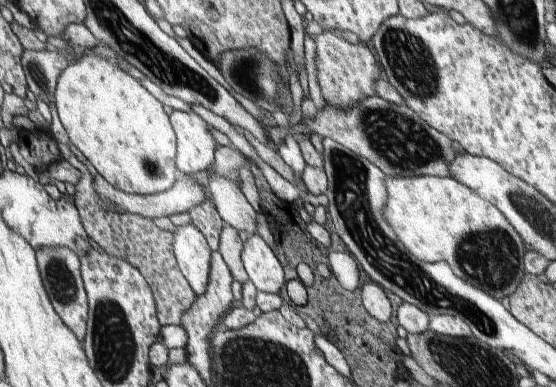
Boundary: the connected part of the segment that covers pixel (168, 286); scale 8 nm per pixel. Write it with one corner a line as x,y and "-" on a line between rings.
54,103
48,104
52,121
50,133
56,141
57,147
63,147
63,155
67,155
67,160
73,167
82,173
82,178
75,185
74,203
87,227
90,238
95,240
105,252
110,256
125,260
135,269
141,272
154,294
157,304
157,316
159,323
164,326
179,326
182,322
182,315
189,311
198,299
198,295
193,291
189,282
185,279
179,269
176,255
174,254
174,233
163,230
153,223
153,220
140,216
139,214
120,214
112,210
94,190
93,176
86,165
79,161
70,150
70,137
64,125
60,121
57,108

